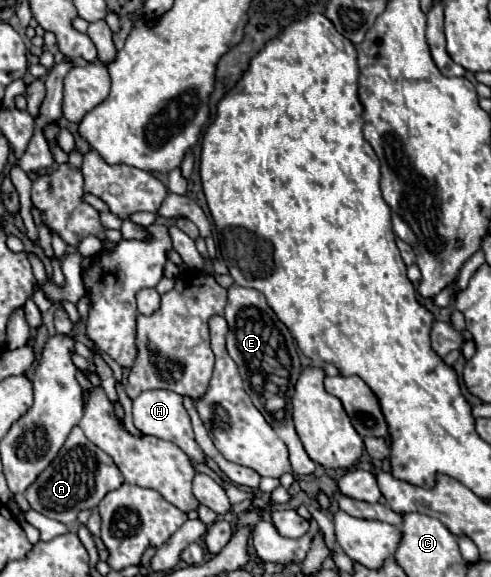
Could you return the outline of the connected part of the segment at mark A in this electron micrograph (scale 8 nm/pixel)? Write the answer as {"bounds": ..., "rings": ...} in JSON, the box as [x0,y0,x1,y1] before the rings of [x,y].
{"bounds":[25,426,123,524],"rings":[[[75,426],[69,438],[65,440],[63,448],[59,450],[57,458],[29,486],[25,498],[29,506],[39,514],[59,520],[63,524],[71,524],[77,520],[77,514],[81,510],[95,508],[107,492],[117,490],[121,484],[123,484],[123,474],[119,472],[115,462],[93,442],[89,442],[79,426]]]}

